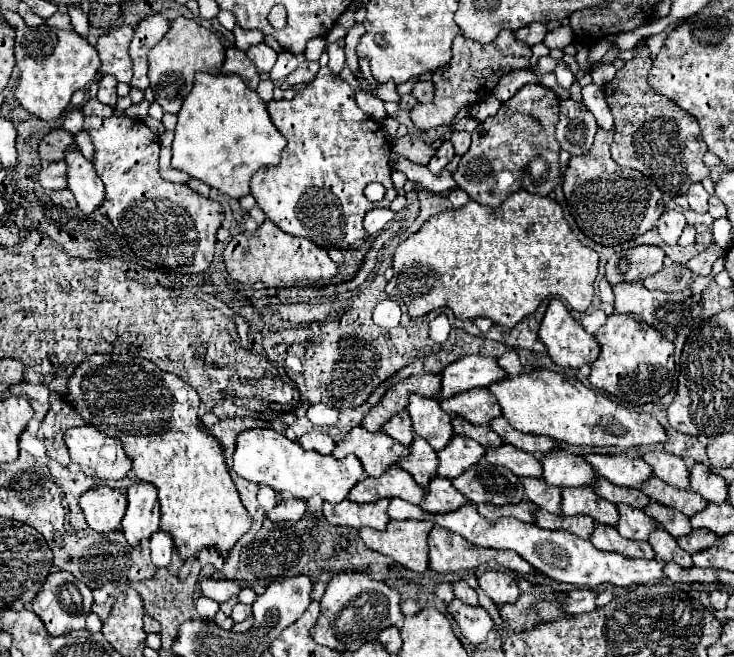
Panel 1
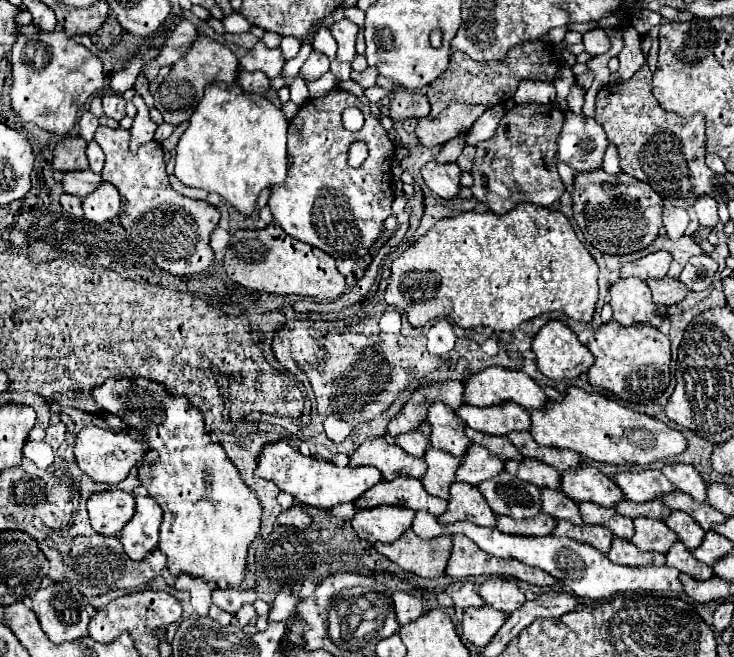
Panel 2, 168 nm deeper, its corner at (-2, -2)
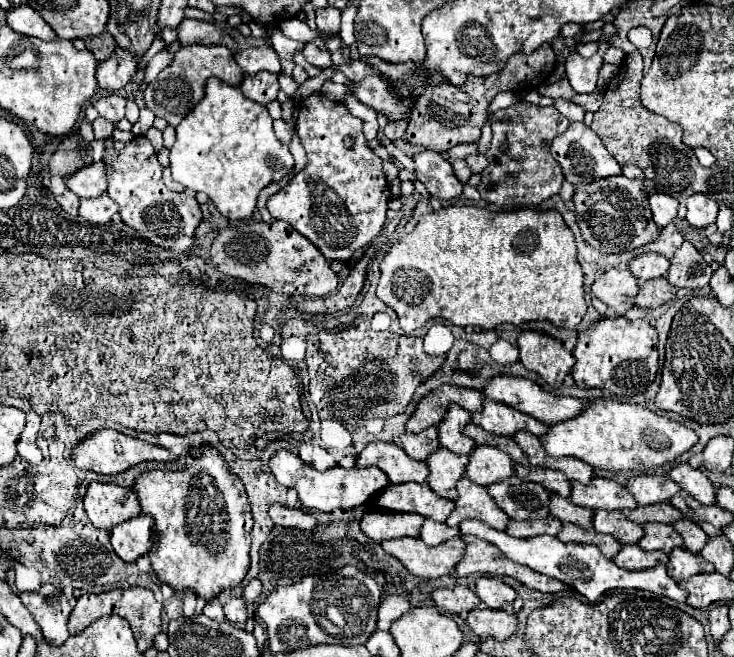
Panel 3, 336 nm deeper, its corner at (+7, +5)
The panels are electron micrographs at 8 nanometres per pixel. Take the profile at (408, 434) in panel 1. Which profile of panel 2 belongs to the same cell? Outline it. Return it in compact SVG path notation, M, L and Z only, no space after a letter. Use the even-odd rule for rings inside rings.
M424 422L416 430L396 436L396 444L400 448L404 448L408 454L412 454L416 458L422 458L426 448L428 448L428 444L430 444L430 424Z

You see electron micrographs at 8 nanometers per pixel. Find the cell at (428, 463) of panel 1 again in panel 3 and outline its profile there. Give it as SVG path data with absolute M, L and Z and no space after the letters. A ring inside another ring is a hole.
M439 447L437 451L433 451L427 459L427 465L431 469L429 475L429 487L445 499L455 501L457 493L455 493L455 485L457 481L463 477L465 467L467 467L467 459L463 455L455 455L443 447Z

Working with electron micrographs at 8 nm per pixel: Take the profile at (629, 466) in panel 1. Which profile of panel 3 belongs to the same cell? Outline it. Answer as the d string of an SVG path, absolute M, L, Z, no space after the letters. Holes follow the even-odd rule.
M637 475L627 483L629 493L637 499L639 505L655 505L669 501L681 487L667 475Z

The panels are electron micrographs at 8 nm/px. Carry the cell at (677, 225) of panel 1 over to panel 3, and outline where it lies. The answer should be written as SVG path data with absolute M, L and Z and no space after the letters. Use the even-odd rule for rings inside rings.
M651 193L649 197L649 205L651 205L651 211L653 211L653 219L659 227L665 227L669 223L673 223L673 219L677 217L677 199L669 197L667 193Z

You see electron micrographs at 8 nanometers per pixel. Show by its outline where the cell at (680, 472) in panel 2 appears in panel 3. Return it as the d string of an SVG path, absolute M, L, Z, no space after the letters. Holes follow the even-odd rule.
M679 463L671 469L669 477L681 485L691 497L695 497L703 505L715 505L717 503L717 487L695 467L689 463Z

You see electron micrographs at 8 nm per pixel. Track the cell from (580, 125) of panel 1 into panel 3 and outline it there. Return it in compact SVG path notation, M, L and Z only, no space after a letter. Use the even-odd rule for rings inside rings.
M571 123L569 129L553 141L551 153L559 161L565 179L573 187L581 185L583 181L595 181L595 179L603 179L603 177L611 177L611 175L621 175L621 165L611 157L611 153L605 149L603 141L599 141L599 135L595 135L593 129L587 127L585 123Z

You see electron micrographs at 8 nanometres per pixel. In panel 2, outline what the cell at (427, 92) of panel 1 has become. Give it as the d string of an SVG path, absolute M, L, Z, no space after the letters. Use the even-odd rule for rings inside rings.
M400 90L400 92L392 92L390 94L390 118L396 120L404 120L404 118L422 118L430 112L430 104L428 104L428 96L420 94L420 92L410 92L410 90Z

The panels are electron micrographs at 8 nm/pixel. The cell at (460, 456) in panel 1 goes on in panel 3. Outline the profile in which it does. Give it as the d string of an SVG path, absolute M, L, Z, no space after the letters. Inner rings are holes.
M475 447L475 451L469 457L469 465L465 475L475 481L477 485L491 485L499 483L515 473L513 459L495 447Z

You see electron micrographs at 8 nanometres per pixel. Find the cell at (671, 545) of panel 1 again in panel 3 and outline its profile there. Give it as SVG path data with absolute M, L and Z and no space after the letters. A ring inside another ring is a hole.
M673 549L669 555L669 565L667 565L669 575L679 583L685 581L687 577L699 575L699 573L715 573L715 567L707 561L703 561L701 555L695 555L687 549Z

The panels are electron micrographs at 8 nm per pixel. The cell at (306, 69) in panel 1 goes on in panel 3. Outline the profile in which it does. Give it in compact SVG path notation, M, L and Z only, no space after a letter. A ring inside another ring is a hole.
M313 39L313 41L305 43L303 55L305 55L305 59L307 59L311 65L315 65L315 67L319 67L319 69L331 67L331 53L327 51L325 41L321 41L321 39Z

